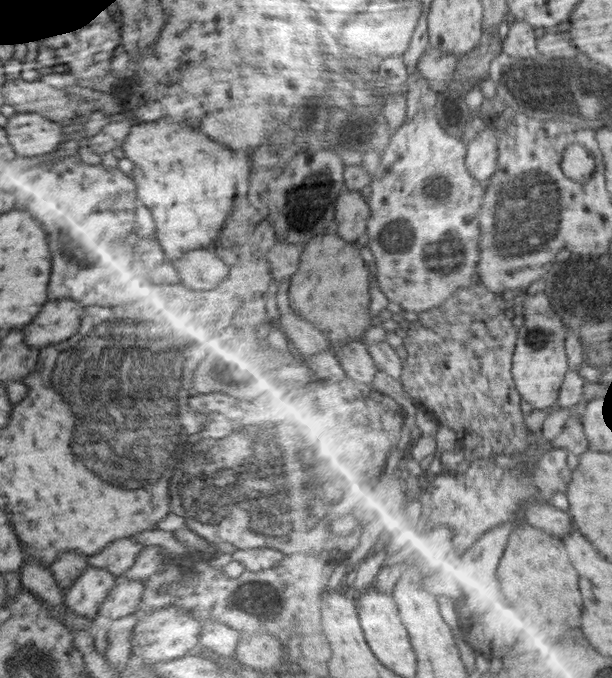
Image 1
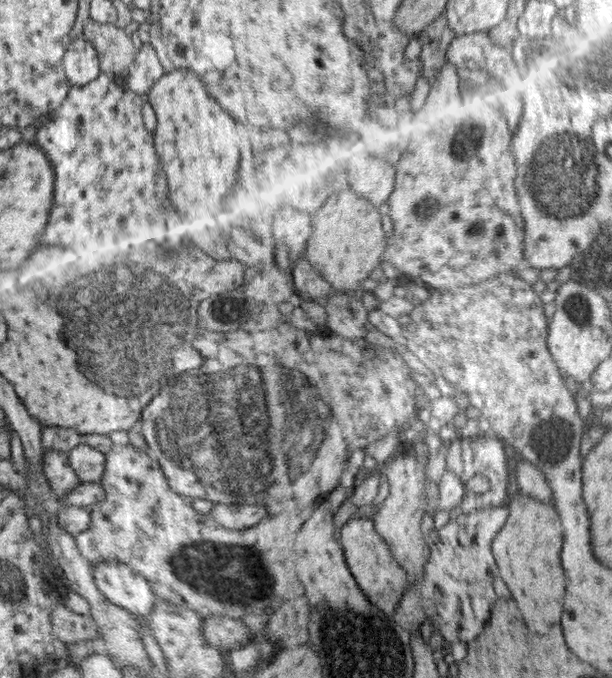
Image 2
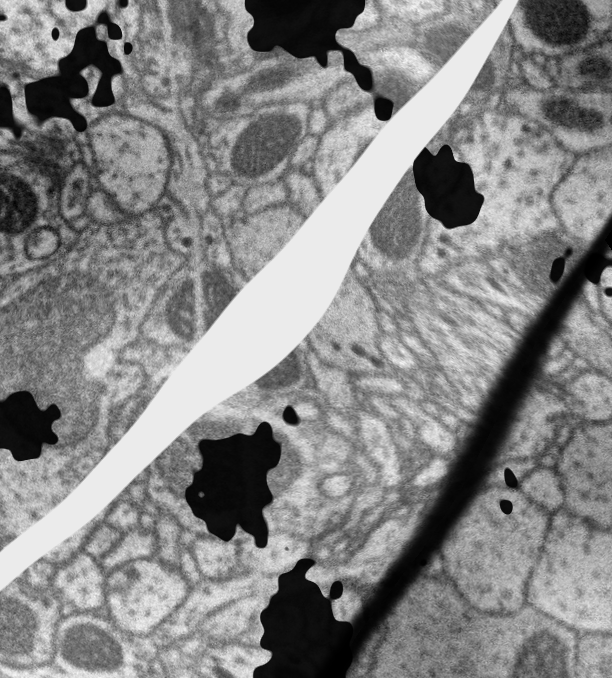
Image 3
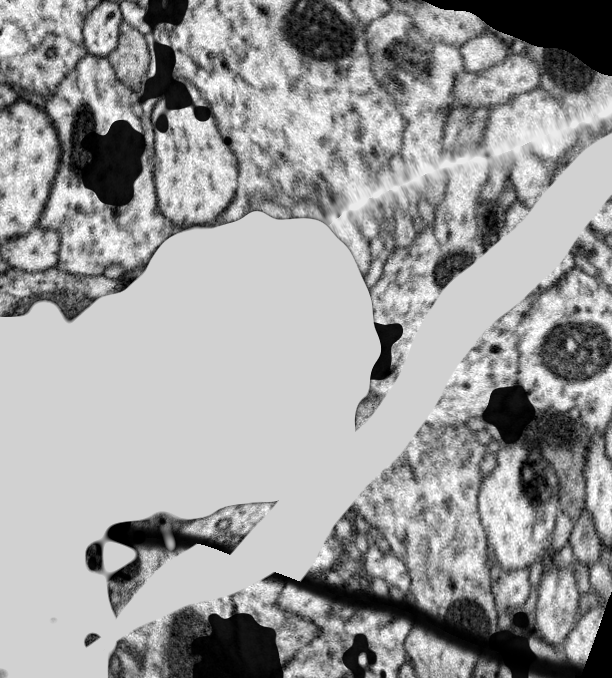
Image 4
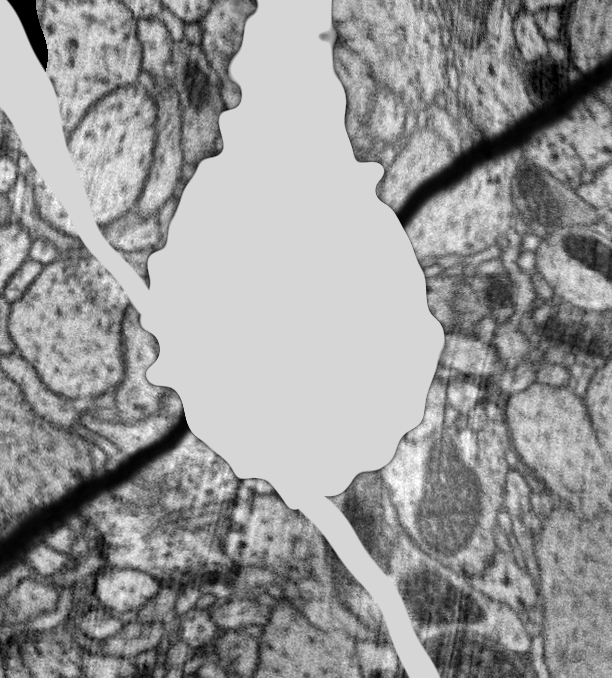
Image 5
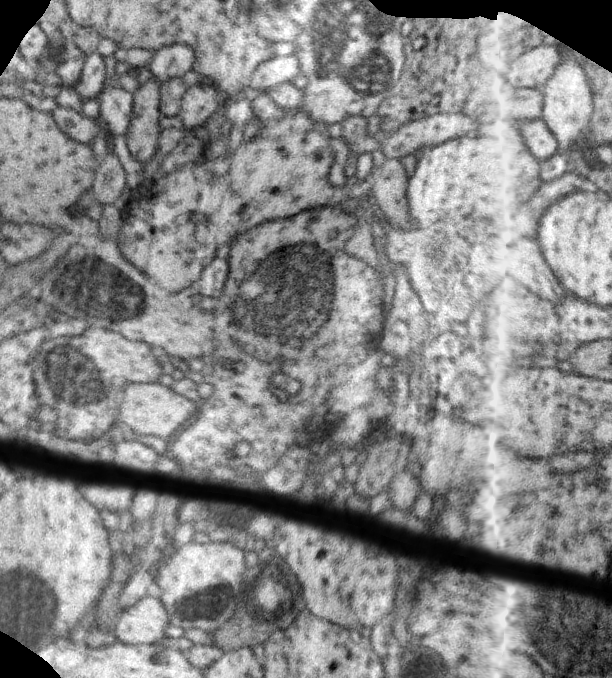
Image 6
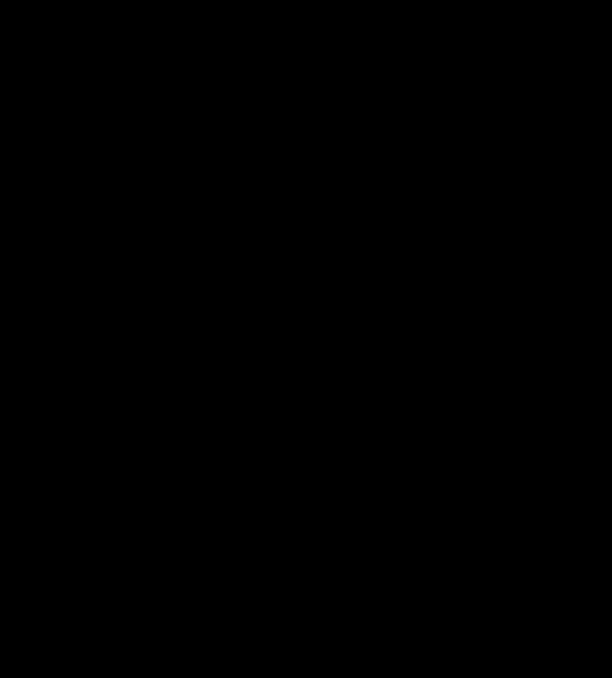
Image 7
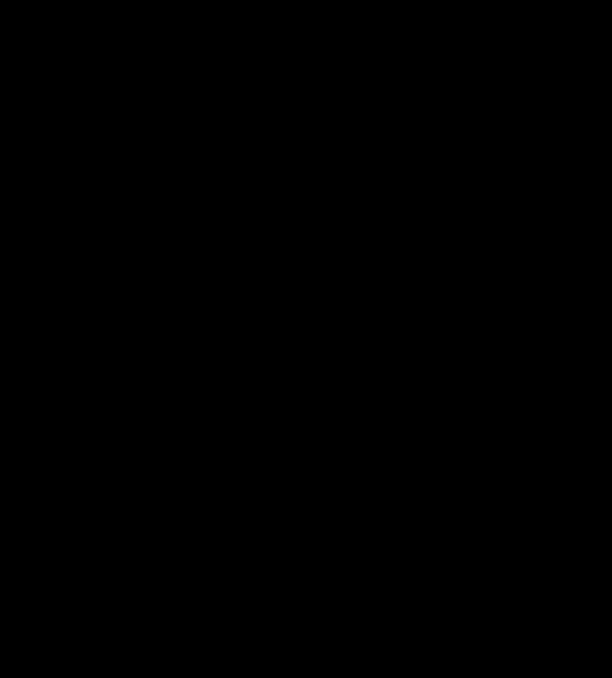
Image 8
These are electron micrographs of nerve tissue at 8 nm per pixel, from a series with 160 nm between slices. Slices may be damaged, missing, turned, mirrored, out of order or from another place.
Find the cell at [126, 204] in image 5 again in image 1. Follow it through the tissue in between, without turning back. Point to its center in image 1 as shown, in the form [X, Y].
[0, 276]

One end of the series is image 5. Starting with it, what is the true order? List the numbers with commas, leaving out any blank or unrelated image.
5, 6, 4, 2, 1, 3

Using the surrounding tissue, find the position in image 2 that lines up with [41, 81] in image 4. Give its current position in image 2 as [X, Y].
[33, 115]

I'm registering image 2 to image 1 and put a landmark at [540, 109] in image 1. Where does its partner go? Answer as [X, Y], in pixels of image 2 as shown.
[573, 71]

